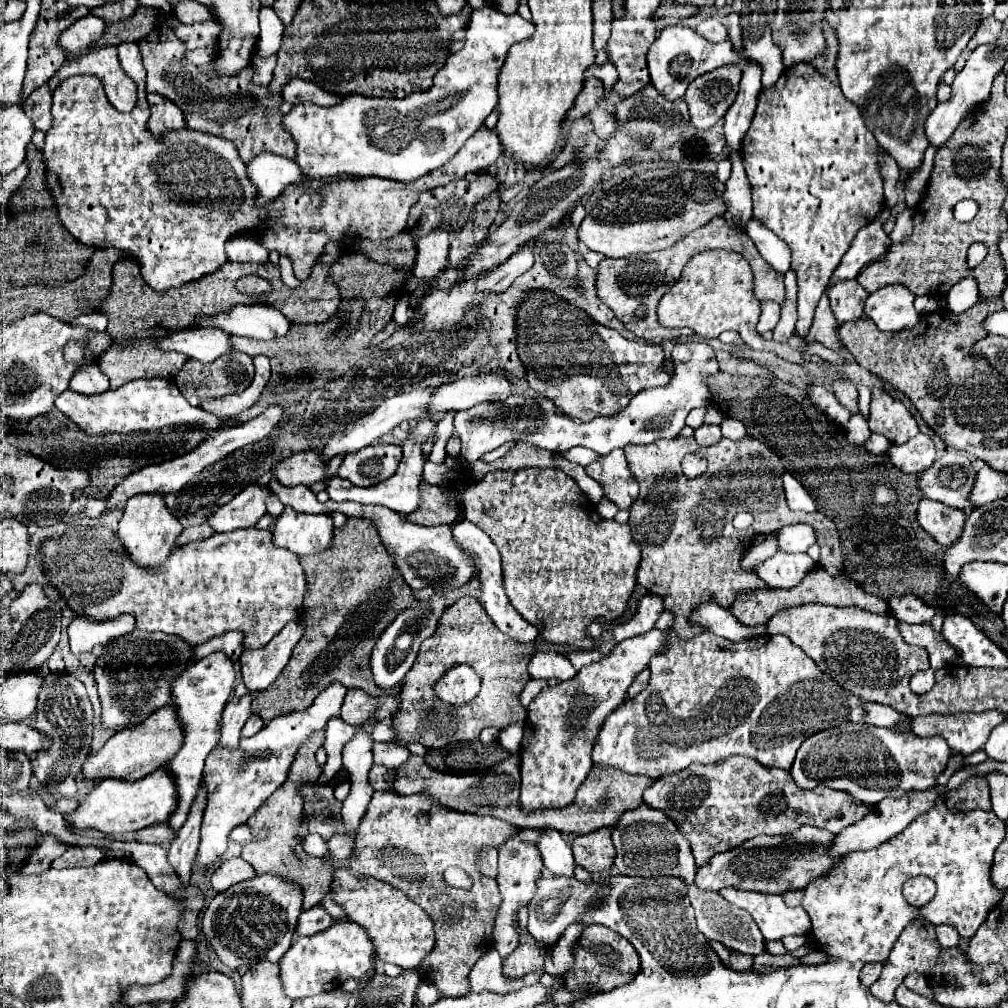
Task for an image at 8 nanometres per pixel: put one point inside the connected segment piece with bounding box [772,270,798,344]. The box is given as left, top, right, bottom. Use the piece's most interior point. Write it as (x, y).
(784, 329)

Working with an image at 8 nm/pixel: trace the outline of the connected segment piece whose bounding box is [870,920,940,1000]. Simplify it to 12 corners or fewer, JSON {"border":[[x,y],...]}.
{"border":[[908,924],[872,994],[894,1000],[908,972],[927,976],[940,944],[934,924]]}

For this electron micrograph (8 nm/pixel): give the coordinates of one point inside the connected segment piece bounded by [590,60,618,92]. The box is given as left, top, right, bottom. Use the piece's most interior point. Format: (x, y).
(607, 73)

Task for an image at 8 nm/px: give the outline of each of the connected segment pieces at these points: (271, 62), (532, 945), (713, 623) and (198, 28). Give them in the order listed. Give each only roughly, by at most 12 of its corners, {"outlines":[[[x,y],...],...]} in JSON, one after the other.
{"outlines":[[[252,54],[254,82],[268,84],[276,66],[276,56],[262,60]],[[526,930],[518,948],[502,960],[506,980],[540,970],[546,948]],[[702,604],[694,612],[716,636],[732,642],[766,634],[766,626],[744,628],[718,604]],[[176,18],[170,28],[186,50],[212,46],[218,40],[216,18],[204,24],[184,24]]]}

